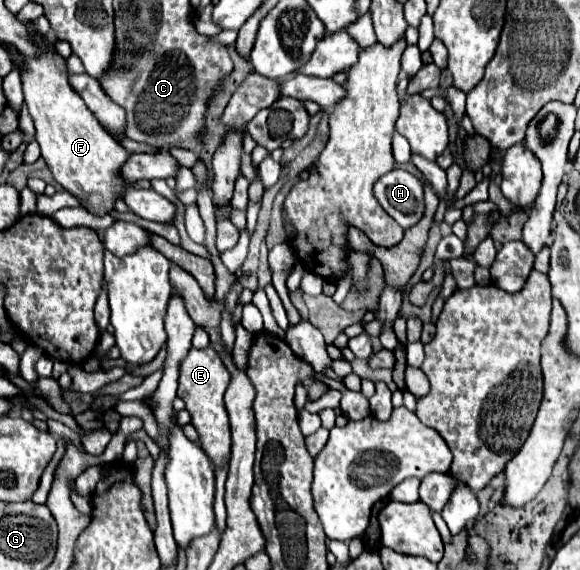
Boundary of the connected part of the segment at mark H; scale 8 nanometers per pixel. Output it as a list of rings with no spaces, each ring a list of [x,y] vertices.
[[[394,169],[380,177],[374,185],[374,193],[382,209],[392,215],[402,229],[416,225],[424,215],[422,181],[404,169]]]

